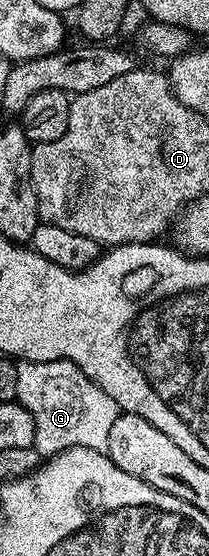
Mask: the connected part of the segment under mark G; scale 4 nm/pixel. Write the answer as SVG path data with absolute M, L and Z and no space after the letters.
M65 359L23 361L19 364L19 377L16 399L33 415L36 426L34 446L43 458L52 458L71 447L107 452L110 428L122 412L114 397L90 381L78 365Z

